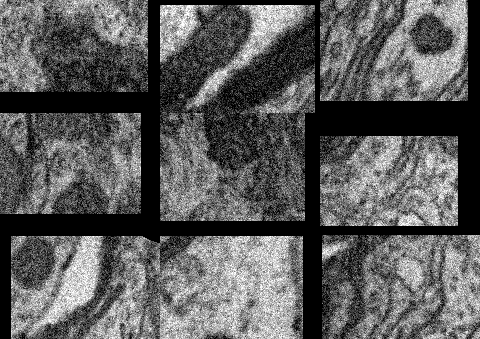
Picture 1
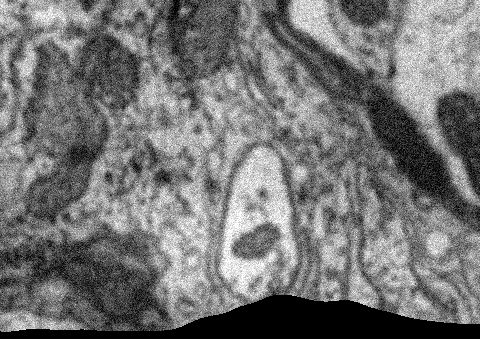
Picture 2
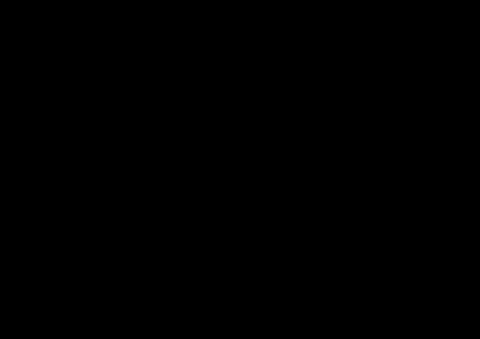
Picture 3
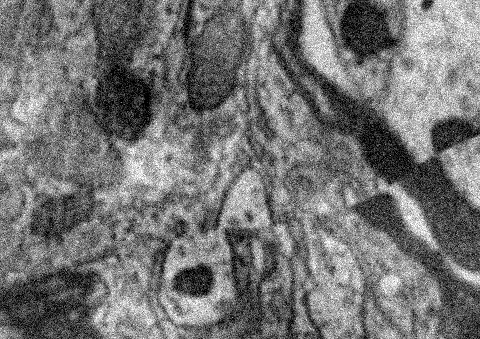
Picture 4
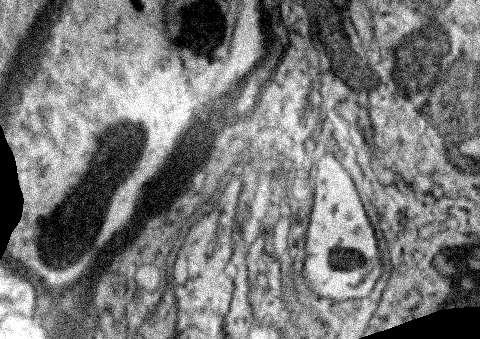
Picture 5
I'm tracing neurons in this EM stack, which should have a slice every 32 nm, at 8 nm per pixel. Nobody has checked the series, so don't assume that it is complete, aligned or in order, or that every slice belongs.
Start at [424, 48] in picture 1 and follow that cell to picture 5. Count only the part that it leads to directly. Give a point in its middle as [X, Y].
[344, 262]

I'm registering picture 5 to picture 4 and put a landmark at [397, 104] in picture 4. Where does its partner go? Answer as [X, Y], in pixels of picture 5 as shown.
[178, 101]

